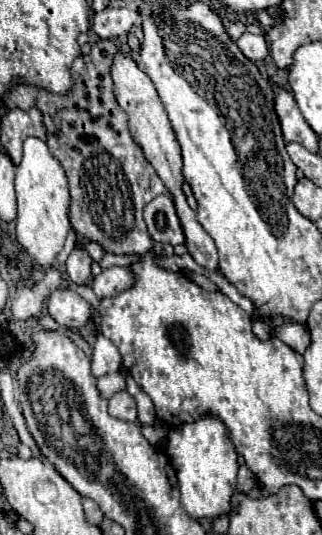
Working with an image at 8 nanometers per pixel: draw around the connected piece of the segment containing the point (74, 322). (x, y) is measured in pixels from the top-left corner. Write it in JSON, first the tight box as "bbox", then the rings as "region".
{"bbox":[46,289,92,329],"region":[[[56,289],[46,301],[46,309],[68,329],[80,329],[92,319],[92,305],[72,289]]]}

